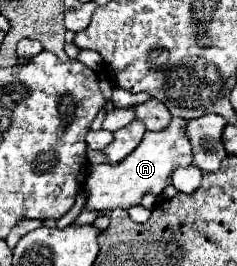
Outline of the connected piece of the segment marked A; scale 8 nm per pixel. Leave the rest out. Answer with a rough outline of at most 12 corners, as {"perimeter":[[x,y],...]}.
{"perimeter":[[172,117],[118,165],[92,165],[86,209],[160,195],[192,163],[188,121]]}

